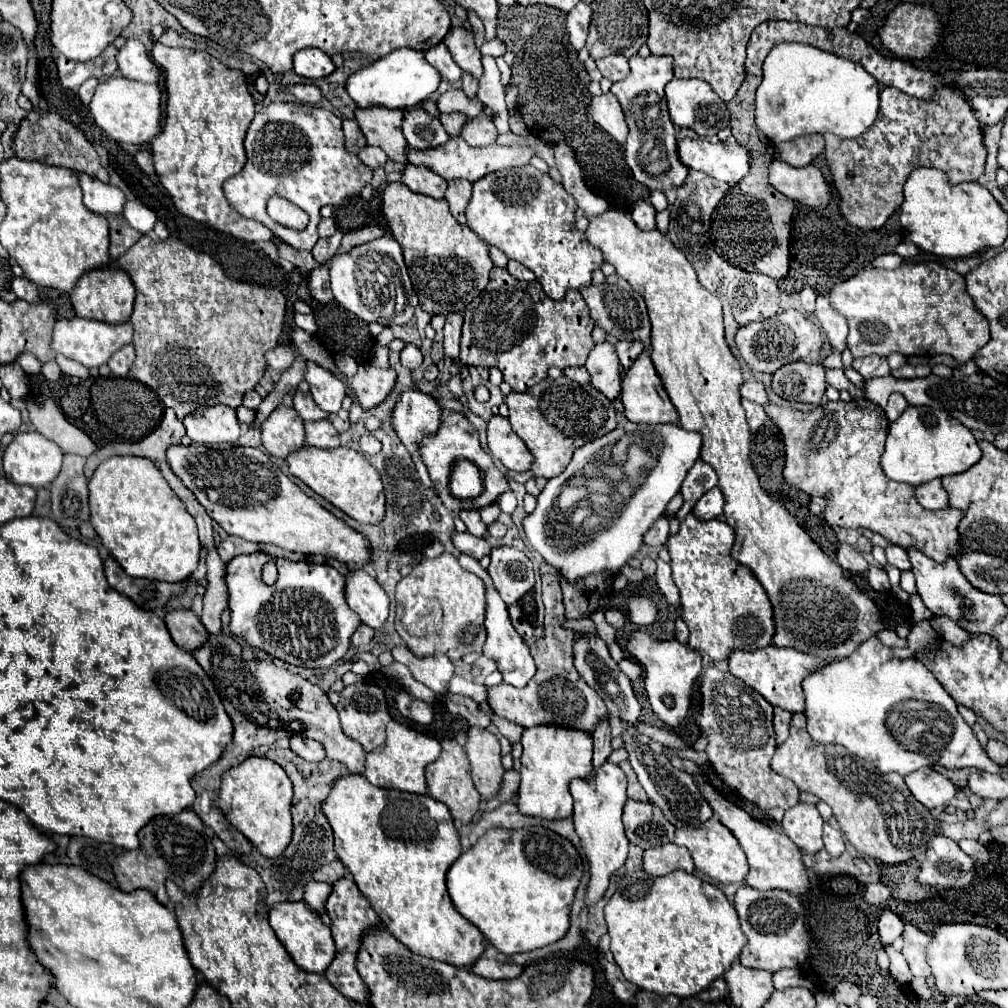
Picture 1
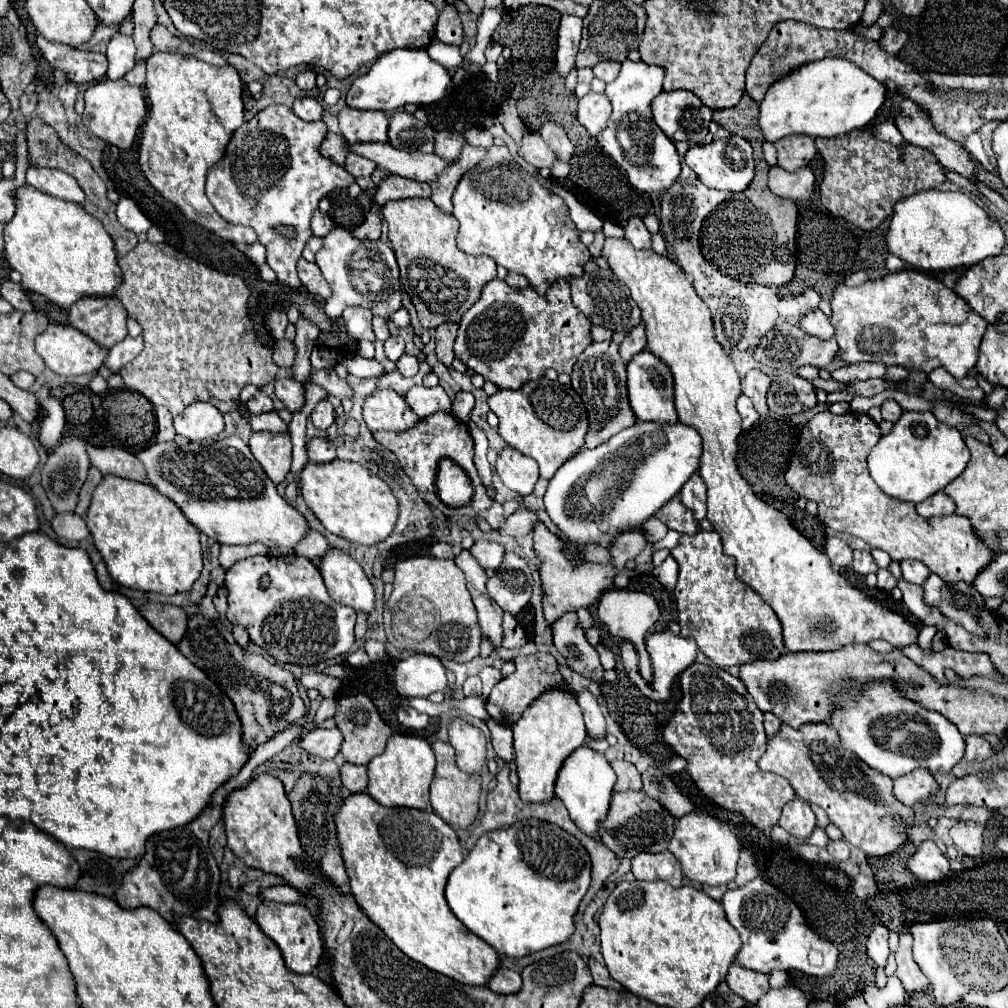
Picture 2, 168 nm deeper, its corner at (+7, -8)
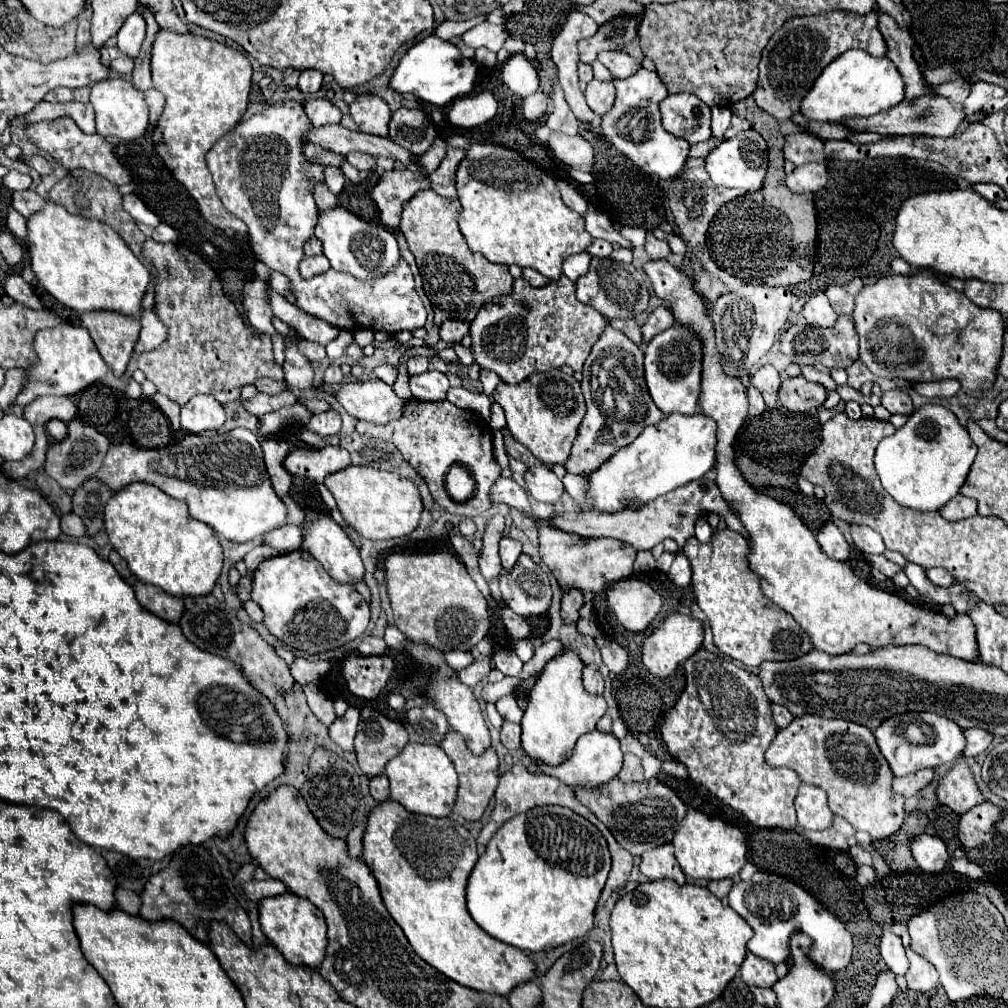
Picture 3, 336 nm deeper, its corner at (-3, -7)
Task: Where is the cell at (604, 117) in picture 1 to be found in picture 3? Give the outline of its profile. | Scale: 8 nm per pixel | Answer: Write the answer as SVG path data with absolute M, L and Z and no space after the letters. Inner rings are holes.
M593 79L593 81L587 85L585 99L587 99L591 111L597 113L599 117L603 117L605 111L609 111L609 107L613 107L615 87L613 87L613 83L601 83L601 81Z

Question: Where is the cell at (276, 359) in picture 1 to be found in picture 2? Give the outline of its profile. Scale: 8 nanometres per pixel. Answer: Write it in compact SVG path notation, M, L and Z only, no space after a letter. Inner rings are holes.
M279 340L273 348L273 360L277 366L281 368L289 368L293 366L293 360L295 360L295 354L297 354L297 348L291 340Z

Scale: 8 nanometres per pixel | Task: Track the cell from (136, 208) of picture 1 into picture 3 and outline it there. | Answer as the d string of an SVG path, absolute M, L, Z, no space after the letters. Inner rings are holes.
M125 195L123 197L123 209L137 221L137 223L145 223L149 227L157 227L161 223L161 219L147 209L147 205L137 197L137 195Z

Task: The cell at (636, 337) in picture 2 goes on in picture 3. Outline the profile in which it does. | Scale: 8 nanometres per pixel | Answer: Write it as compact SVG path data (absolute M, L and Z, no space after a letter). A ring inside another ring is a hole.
M657 307L649 317L647 317L647 323L641 327L643 331L643 345L647 345L655 335L659 335L661 331L669 329L673 325L673 315L667 307Z

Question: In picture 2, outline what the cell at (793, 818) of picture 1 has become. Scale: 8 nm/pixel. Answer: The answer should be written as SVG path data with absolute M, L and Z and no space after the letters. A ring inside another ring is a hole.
M795 796L783 808L779 826L785 828L795 838L807 838L813 832L813 828L815 828L815 814L813 814L811 806L805 800Z

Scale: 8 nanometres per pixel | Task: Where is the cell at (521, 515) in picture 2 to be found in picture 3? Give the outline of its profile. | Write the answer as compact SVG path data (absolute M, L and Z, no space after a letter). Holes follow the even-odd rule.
M701 477L693 483L687 483L685 487L671 491L669 495L657 497L653 503L647 503L645 507L633 511L625 509L621 513L601 513L601 511L579 511L579 513L555 513L549 519L551 527L557 527L565 533L581 535L581 537L613 537L619 541L625 541L633 545L637 551L651 551L657 543L671 537L677 541L679 547L685 545L687 537L693 537L693 527L701 511L716 511L716 514L725 522L726 527L741 533L746 539L747 531L743 527L739 517L728 507L715 483L707 477ZM714 503L714 505L713 505ZM714 507L714 509L713 509Z

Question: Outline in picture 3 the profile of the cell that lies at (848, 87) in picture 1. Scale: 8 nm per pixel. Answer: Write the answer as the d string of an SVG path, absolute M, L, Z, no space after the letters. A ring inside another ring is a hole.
M851 49L839 55L835 61L831 61L823 69L823 75L815 79L805 99L801 99L799 115L811 121L825 123L841 123L847 117L871 117L899 105L905 95L903 89L905 83L893 61L885 57L877 59L861 49Z

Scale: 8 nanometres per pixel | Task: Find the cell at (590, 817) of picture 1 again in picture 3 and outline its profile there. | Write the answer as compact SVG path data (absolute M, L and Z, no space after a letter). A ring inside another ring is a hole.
M591 731L587 735L581 735L573 755L559 767L549 767L542 761L534 761L539 769L548 775L561 779L563 783L567 783L569 787L583 787L583 789L597 789L605 783L609 783L613 777L617 777L617 773L621 771L623 765L623 753L619 749L619 741L617 737L613 737L613 733L601 733L601 731Z

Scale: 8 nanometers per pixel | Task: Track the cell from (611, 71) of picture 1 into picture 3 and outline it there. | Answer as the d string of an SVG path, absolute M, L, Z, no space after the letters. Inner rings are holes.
M603 51L599 55L599 61L613 73L615 79L627 79L639 69L635 59L629 57L625 51Z

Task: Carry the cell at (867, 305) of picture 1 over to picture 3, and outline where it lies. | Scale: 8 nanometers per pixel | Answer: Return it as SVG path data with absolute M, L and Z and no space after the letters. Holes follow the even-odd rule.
M931 271L881 277L855 297L853 323L859 335L859 359L871 373L911 383L959 379L963 389L993 387L1003 343L1003 319L993 309L971 303Z

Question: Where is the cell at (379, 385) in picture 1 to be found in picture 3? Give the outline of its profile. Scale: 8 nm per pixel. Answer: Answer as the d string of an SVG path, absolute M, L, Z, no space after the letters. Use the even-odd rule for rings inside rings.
M331 363L325 371L325 383L343 383L343 373L339 363Z

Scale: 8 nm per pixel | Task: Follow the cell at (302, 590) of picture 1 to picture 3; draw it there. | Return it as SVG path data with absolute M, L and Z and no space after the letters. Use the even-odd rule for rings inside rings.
M303 549L285 553L285 555L277 555L277 557L271 557L271 559L265 559L263 563L259 563L259 567L253 571L251 601L263 609L263 613L265 613L263 623L275 639L279 639L283 645L287 645L295 651L311 653L311 655L343 647L345 643L361 637L369 623L369 605L355 591L355 587L333 581L327 575L327 571L321 567L321 563ZM309 621L317 627L317 633L309 633Z

